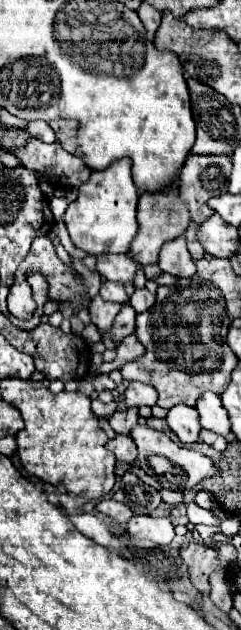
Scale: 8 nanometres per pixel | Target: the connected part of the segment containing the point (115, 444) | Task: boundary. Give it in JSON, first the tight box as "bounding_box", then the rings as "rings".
{"bounding_box":[106,435,136,463],"rings":[[[116,435],[114,439],[108,439],[106,447],[124,463],[136,461],[136,445],[130,435]]]}

